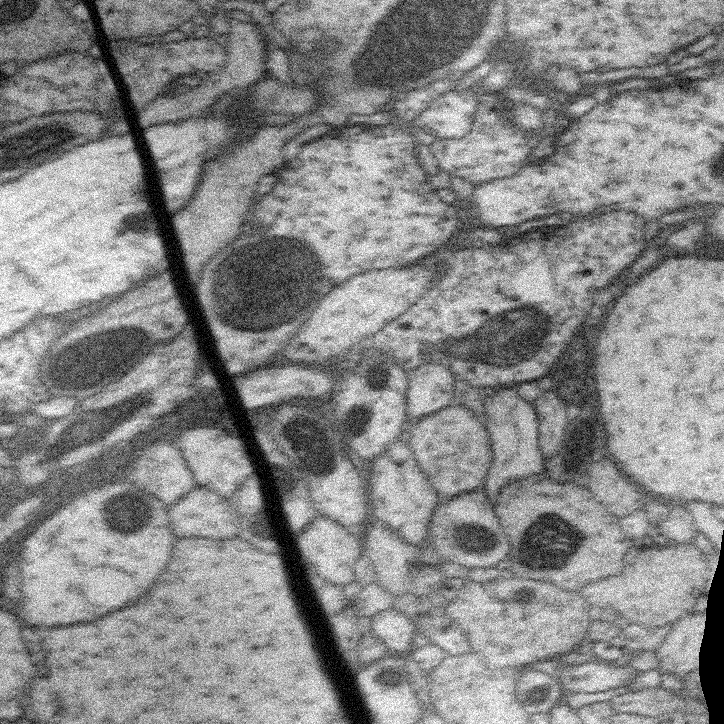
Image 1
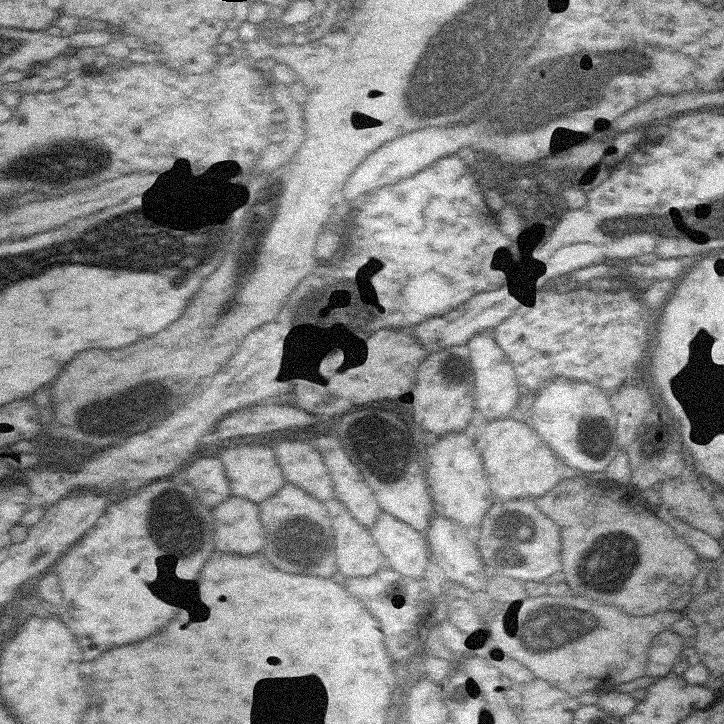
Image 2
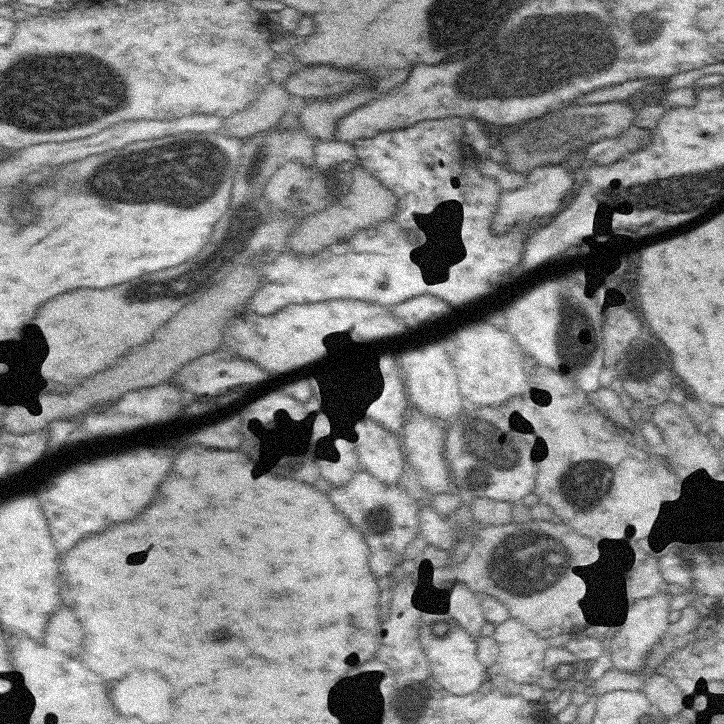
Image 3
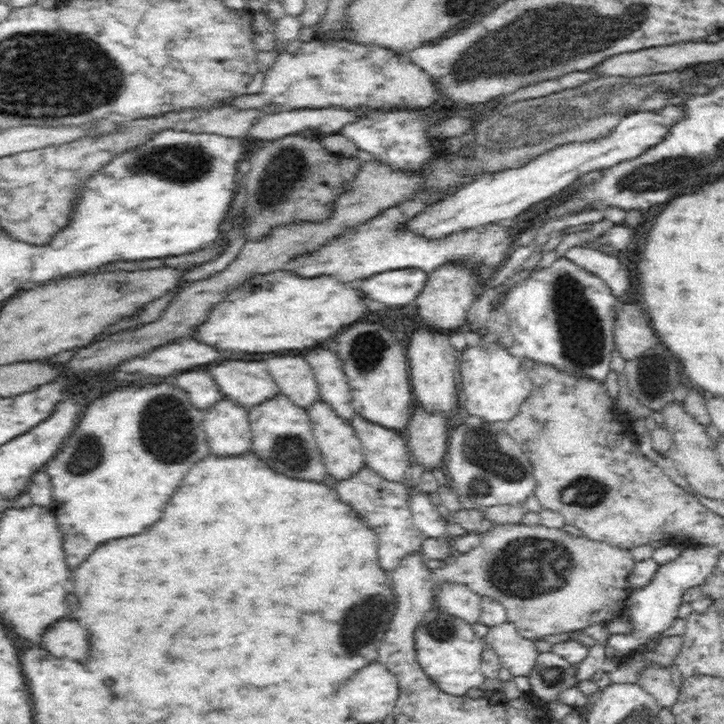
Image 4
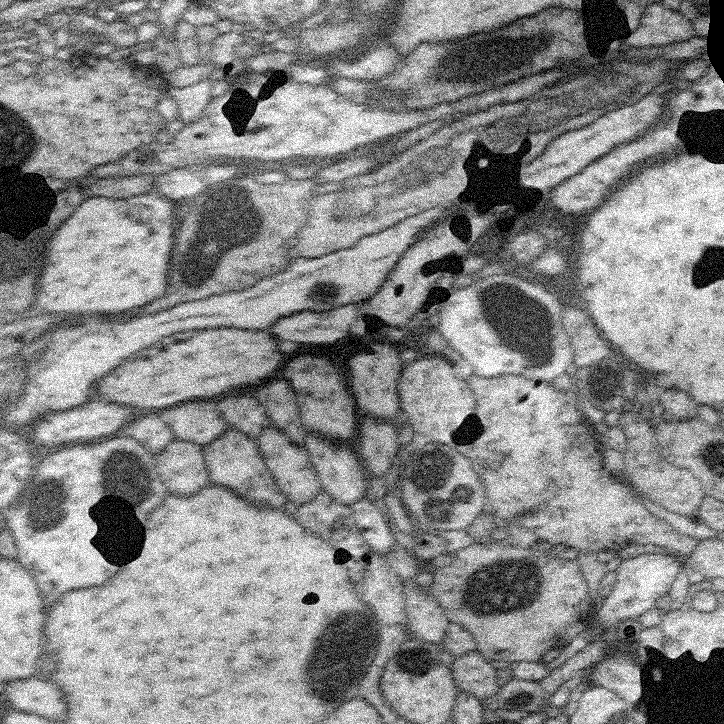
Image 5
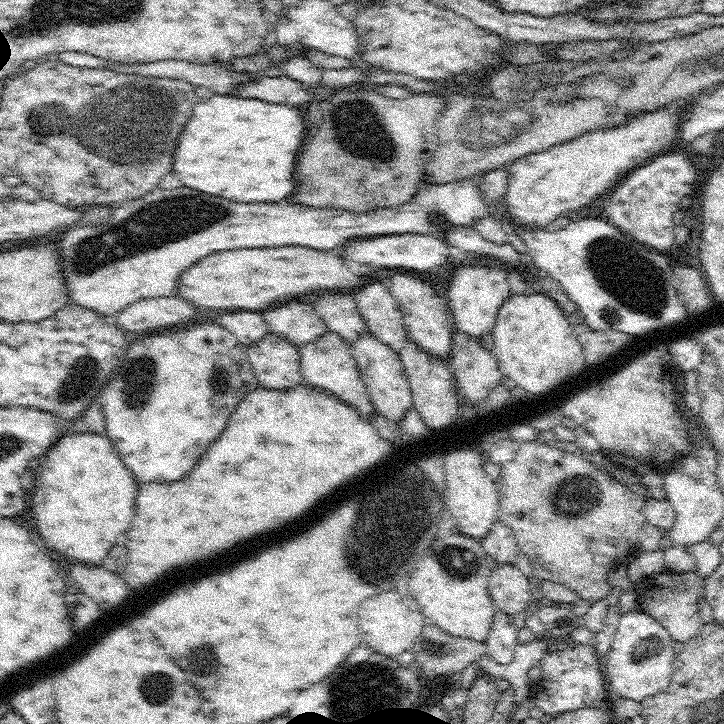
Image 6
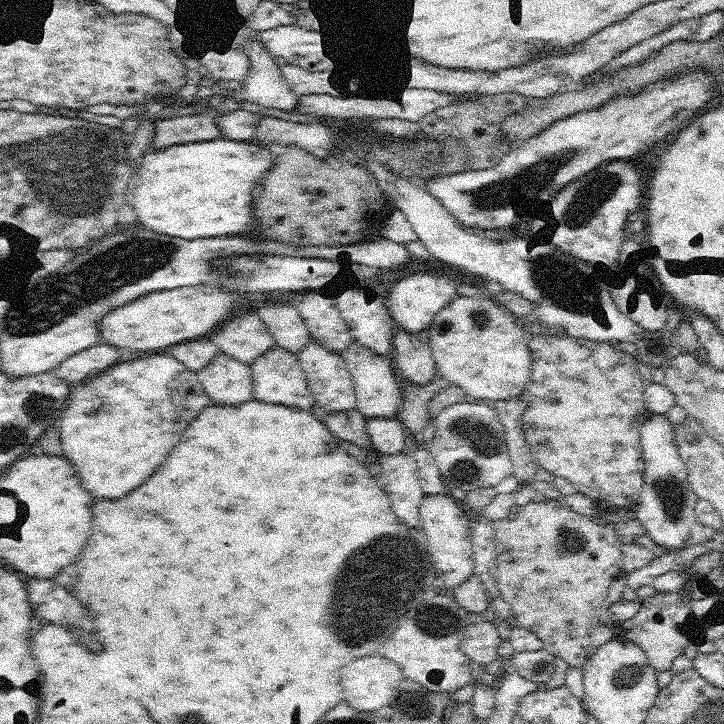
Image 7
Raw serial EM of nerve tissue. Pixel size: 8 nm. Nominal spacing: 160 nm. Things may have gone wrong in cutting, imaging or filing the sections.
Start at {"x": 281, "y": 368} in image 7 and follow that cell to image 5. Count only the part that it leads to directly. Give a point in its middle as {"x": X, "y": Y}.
{"x": 235, "y": 462}

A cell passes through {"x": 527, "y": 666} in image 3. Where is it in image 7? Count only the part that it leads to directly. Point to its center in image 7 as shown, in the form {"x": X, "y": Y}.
{"x": 481, "y": 644}

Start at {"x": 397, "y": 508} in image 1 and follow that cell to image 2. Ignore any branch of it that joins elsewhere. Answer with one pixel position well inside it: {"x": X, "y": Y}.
{"x": 460, "y": 491}

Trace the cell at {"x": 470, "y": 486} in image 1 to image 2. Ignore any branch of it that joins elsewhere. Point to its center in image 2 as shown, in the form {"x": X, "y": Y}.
{"x": 519, "y": 465}

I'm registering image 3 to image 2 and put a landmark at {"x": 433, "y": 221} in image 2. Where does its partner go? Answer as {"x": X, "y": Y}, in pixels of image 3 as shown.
{"x": 438, "y": 181}

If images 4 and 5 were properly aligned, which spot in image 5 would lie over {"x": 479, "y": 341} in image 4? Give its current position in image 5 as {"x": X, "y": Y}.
{"x": 427, "y": 374}

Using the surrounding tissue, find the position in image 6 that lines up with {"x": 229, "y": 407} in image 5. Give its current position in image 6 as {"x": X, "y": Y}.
{"x": 330, "y": 326}

